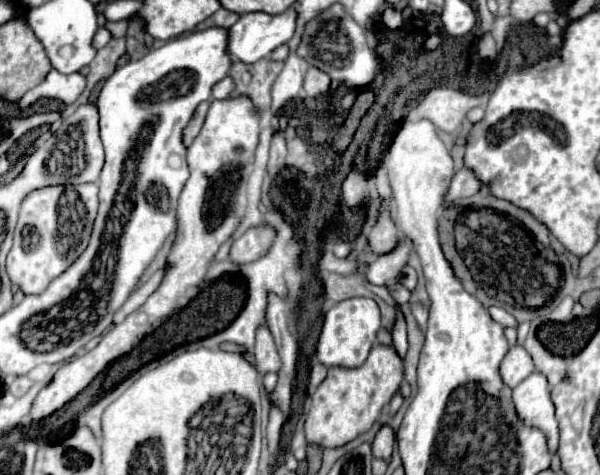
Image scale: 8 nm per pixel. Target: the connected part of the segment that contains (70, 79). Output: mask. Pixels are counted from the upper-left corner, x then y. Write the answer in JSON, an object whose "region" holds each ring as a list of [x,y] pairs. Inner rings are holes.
{"region":[[[51,69],[49,75],[43,79],[43,83],[39,83],[35,89],[31,89],[29,93],[23,95],[23,99],[19,101],[19,109],[21,111],[29,109],[39,97],[51,97],[51,99],[63,101],[65,105],[71,105],[79,99],[85,85],[87,85],[87,79],[81,73],[63,75],[63,73],[57,73],[55,69]]]}

